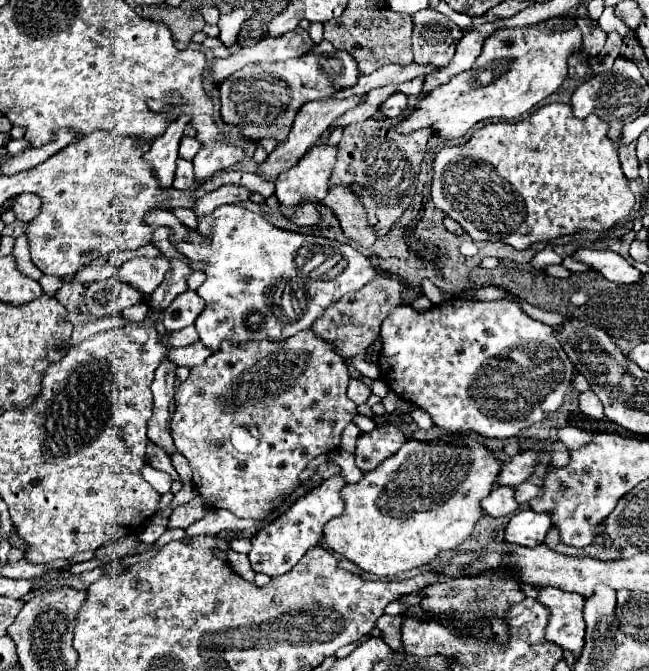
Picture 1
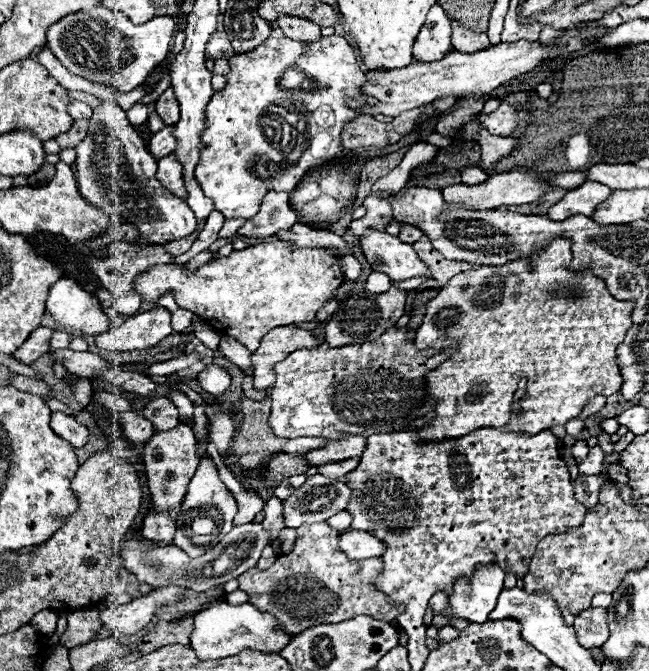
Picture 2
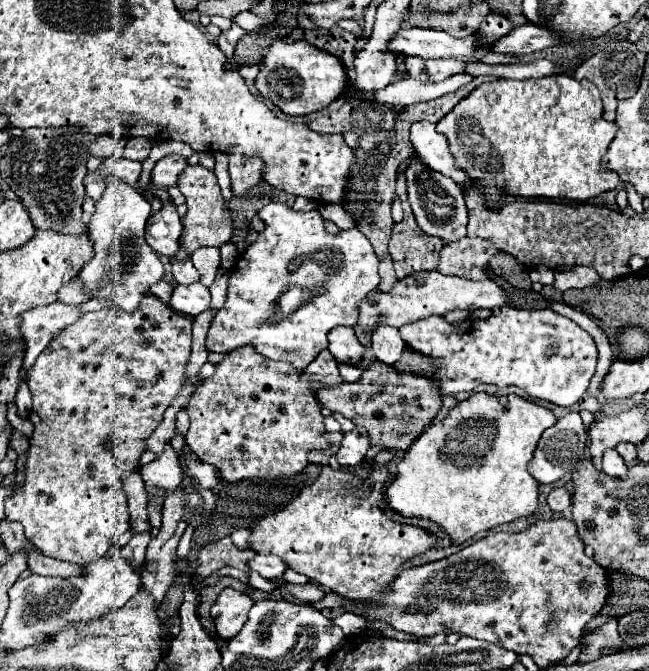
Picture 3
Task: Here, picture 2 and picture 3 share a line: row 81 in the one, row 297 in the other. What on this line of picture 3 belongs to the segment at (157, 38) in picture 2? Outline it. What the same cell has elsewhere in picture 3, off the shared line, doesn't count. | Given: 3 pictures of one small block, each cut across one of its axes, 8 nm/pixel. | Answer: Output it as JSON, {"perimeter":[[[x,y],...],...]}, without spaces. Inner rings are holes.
{"perimeter":[[[114,180],[104,192],[102,198],[96,202],[96,214],[90,220],[90,240],[94,244],[94,258],[84,264],[84,270],[80,270],[80,276],[76,276],[76,282],[82,284],[84,292],[90,294],[90,298],[96,300],[110,300],[112,304],[120,306],[122,310],[134,312],[134,308],[140,306],[140,300],[150,292],[150,288],[164,278],[164,264],[160,262],[158,254],[148,246],[146,242],[146,220],[150,218],[150,202],[130,184]]]}

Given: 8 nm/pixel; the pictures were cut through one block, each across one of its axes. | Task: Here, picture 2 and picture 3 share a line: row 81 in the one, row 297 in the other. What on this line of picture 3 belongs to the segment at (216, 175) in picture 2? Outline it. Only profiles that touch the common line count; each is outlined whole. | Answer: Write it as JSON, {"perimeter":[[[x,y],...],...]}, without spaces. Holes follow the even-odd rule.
{"perimeter":[[[268,204],[258,212],[258,216],[266,222],[266,228],[260,232],[258,240],[238,256],[230,270],[228,296],[222,310],[210,324],[206,346],[210,352],[232,352],[240,346],[254,346],[270,360],[292,364],[294,368],[306,368],[328,346],[328,330],[340,324],[356,324],[356,304],[360,304],[360,300],[378,286],[378,258],[372,244],[360,230],[344,230],[340,234],[326,232],[318,210],[296,212],[286,204]],[[294,286],[300,288],[302,300],[294,312],[278,316],[280,296]]]}

